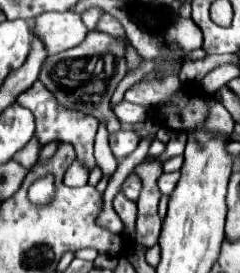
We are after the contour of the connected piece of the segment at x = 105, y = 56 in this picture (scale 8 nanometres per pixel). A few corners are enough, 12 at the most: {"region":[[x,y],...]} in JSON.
{"region":[[89,31],[49,55],[39,81],[63,109],[115,131],[123,41]]}

